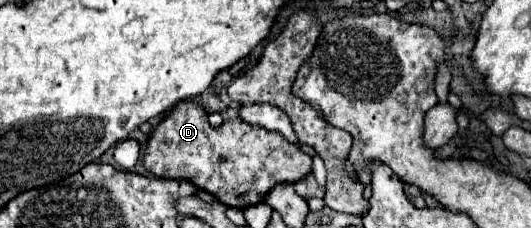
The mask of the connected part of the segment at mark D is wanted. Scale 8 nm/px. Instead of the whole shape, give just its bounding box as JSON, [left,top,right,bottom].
[142,100,312,210]

